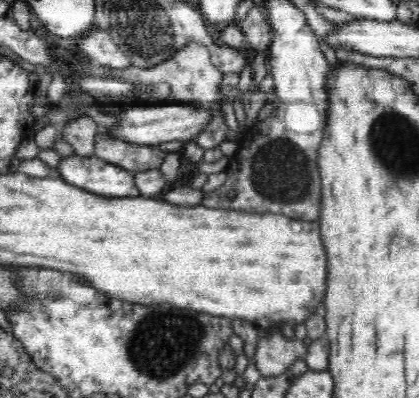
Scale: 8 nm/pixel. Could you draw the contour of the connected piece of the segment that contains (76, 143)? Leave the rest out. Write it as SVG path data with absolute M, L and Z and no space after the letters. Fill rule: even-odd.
M86 116L59 127L59 134L74 149L77 155L94 155L93 138L99 125ZM62 128L62 130L60 130Z

